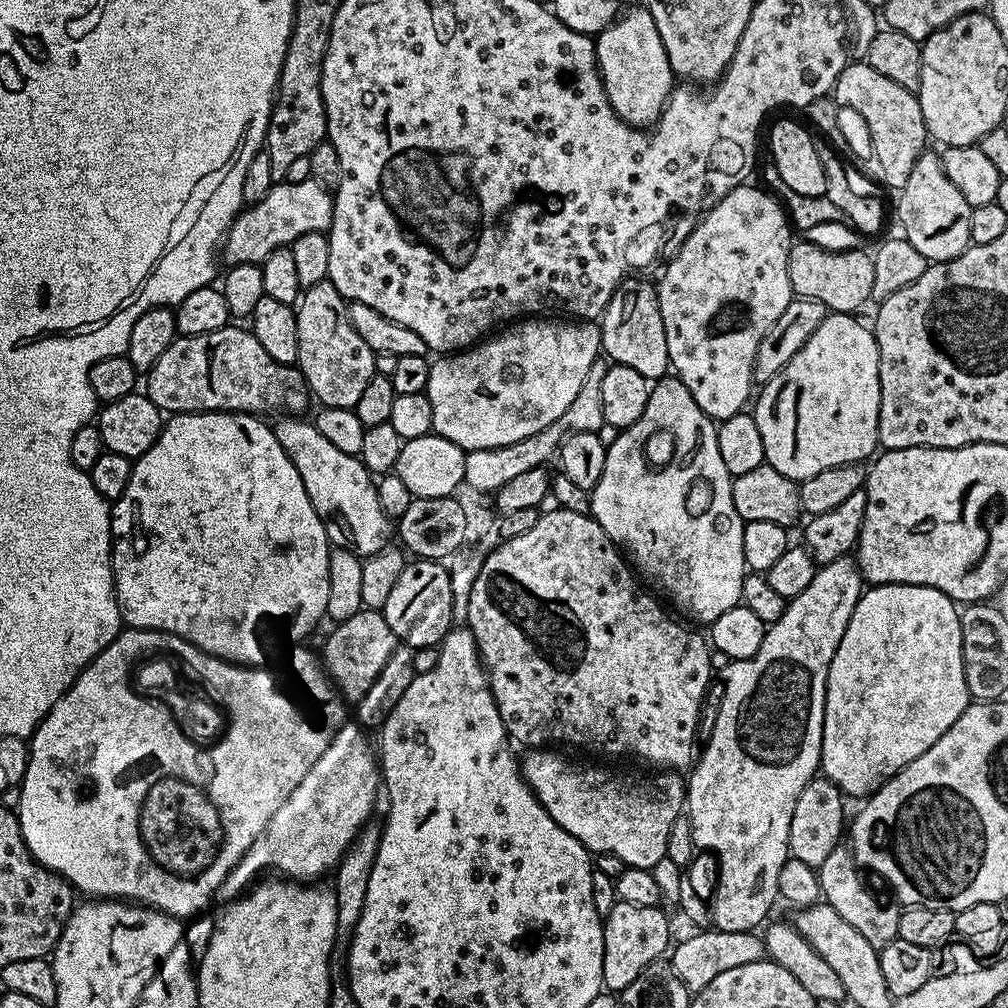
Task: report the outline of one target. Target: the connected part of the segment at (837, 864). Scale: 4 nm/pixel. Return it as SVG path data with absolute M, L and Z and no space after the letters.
M841 846L830 850L826 862L822 862L822 866L818 869L820 890L826 903L834 910L838 910L838 914L842 914L842 918L846 918L846 922L850 922L850 926L854 926L854 930L858 930L858 934L862 934L862 938L870 942L870 946L879 950L885 948L891 940L897 939L901 909L895 903L883 904L864 885L859 871L861 872L861 869L852 854L851 847Z

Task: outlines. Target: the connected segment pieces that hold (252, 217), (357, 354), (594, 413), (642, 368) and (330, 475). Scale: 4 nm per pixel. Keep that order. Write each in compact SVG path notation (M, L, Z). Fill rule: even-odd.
M317 180L273 183L272 188L257 204L245 207L232 221L228 235L222 241L222 260L225 265L263 264L274 250L291 246L307 232L327 233L332 225L333 193Z
M329 280L318 282L314 286L303 289L302 295L295 305L296 325L298 326L298 358L296 364L304 380L308 384L309 393L316 396L326 408L355 409L358 397L366 390L370 378L377 375L376 353L366 346L366 341L354 330L348 313L349 301L333 286Z
M601 358L590 366L590 374L586 374L586 382L582 382L582 390L578 390L574 402L570 402L566 414L558 418L558 422L550 422L546 430L538 430L530 438L522 438L522 442L514 442L510 446L491 448L490 450L474 450L467 453L465 458L465 485L470 486L476 492L495 492L506 482L510 482L517 474L523 474L525 470L545 467L548 459L555 457L560 450L560 443L570 434L575 432L597 432L604 424L602 414L602 378L606 378L606 370L610 364L607 359Z
M629 275L614 290L599 321L600 347L603 355L612 364L630 366L630 370L638 370L642 378L655 382L664 379L670 372L666 350L666 326L662 326L657 285L653 281L651 284L648 280L639 280L636 276L639 275Z
M304 418L277 419L280 421L274 424L274 431L282 450L286 450L290 462L294 462L294 470L298 470L302 478L302 486L306 486L306 494L310 494L310 502L326 530L329 545L350 550L361 558L378 554L393 543L394 524L383 512L377 492L377 481L373 473L368 471L359 456L351 456L343 450L337 450L323 434L318 434L315 423L308 421L307 424L306 421L300 419Z

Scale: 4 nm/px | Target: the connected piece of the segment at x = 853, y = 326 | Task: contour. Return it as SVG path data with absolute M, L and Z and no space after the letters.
M846 312L825 316L806 346L755 397L754 415L762 434L765 461L778 474L786 474L786 478L797 482L809 480L814 474L822 474L822 470L830 470L830 466L867 461L877 451L878 342L875 331L856 319Z

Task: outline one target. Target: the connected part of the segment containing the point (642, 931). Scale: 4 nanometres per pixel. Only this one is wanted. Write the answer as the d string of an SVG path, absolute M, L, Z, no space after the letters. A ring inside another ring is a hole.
M616 903L604 921L604 961L602 974L604 975L604 988L609 993L623 992L646 966L661 959L669 951L668 944L668 916L663 907L657 906L630 906ZM664 952L664 953L663 953Z

